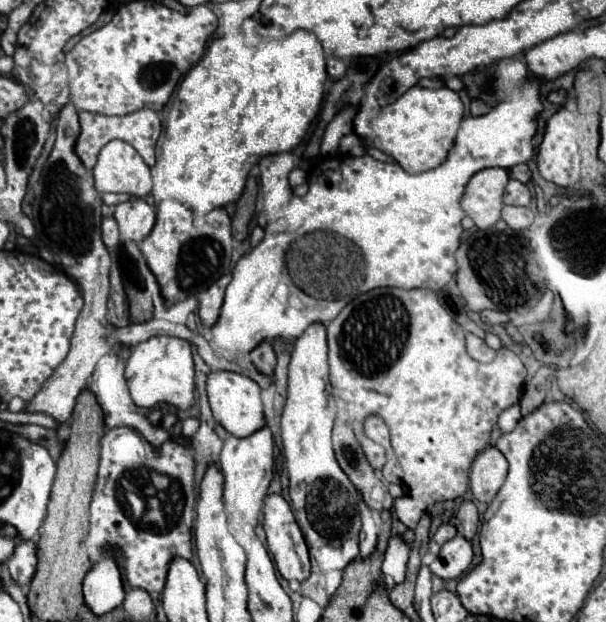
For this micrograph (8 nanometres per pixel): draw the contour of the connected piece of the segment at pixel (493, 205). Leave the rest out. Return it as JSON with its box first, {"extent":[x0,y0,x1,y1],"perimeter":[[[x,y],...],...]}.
{"extent":[461,169,509,229],"perimeter":[[[483,169],[475,173],[465,187],[461,209],[469,215],[477,229],[489,229],[501,219],[503,193],[509,175],[505,169]]]}

